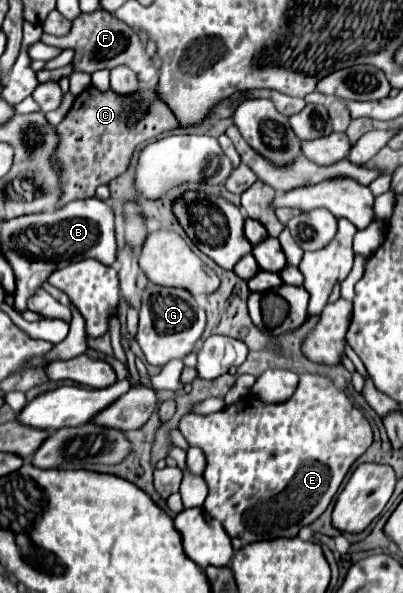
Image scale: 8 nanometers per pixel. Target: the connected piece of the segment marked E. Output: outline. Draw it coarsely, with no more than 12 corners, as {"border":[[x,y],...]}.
{"border":[[330,378],[178,428],[202,508],[244,544],[292,538],[372,444]]}

